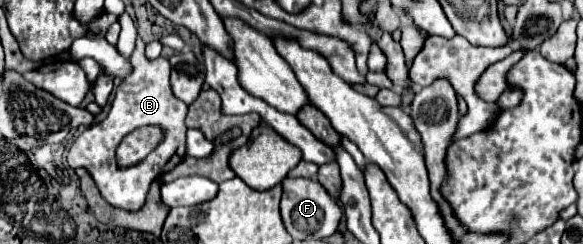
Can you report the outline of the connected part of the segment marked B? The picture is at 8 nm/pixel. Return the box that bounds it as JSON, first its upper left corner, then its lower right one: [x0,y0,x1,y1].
[67,38,187,210]

